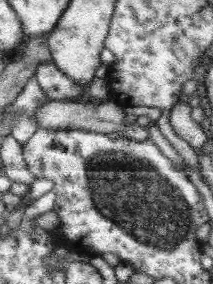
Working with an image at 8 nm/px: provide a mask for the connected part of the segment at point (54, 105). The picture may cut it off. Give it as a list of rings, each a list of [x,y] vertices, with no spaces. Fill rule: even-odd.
[[[49,100],[40,109],[36,109],[33,117],[37,121],[38,127],[42,129],[69,130],[83,129],[84,131],[95,131],[103,134],[116,131],[121,137],[128,139],[150,139],[147,127],[140,129],[137,122],[130,125],[124,123],[124,109],[115,102],[104,101],[100,105],[84,105],[84,103],[74,103],[72,100]]]

